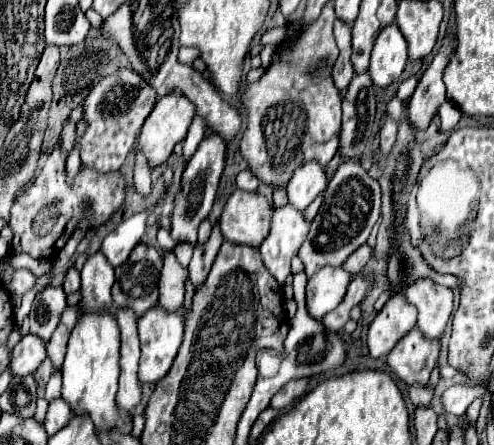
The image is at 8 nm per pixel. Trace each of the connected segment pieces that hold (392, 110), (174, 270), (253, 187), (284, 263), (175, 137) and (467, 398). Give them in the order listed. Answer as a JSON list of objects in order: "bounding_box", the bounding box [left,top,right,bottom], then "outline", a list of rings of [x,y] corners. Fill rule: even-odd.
[{"bounding_box":[386,96,402,122],"outline":[[[395,96],[388,102],[386,113],[390,118],[395,120],[396,122],[399,122],[402,109],[402,101]]]},{"bounding_box":[157,253,189,311],"outline":[[[173,253],[165,255],[165,265],[161,269],[159,277],[159,299],[157,307],[165,311],[179,311],[185,297],[185,279],[189,277],[187,269],[179,265]]]},{"bounding_box":[237,169,261,191],"outline":[[[245,169],[245,171],[241,171],[241,173],[237,175],[237,187],[243,189],[243,191],[257,191],[259,183],[261,183],[261,181],[259,181],[249,169]]]},{"bounding_box":[259,205,309,281],"outline":[[[293,205],[273,209],[271,233],[259,251],[265,267],[277,281],[285,281],[285,277],[291,273],[291,259],[297,255],[307,233],[309,223],[301,211],[293,209]]]},{"bounding_box":[137,93,195,169],"outline":[[[169,93],[169,95],[163,95],[157,99],[153,111],[149,113],[149,117],[145,119],[145,125],[137,137],[137,145],[141,149],[141,153],[145,155],[147,163],[151,169],[159,167],[161,163],[165,163],[169,159],[169,155],[173,153],[173,147],[185,139],[187,135],[187,129],[191,125],[195,117],[195,109],[191,105],[189,99],[185,99],[183,95],[177,95],[177,93]]]},{"bounding_box":[441,385,477,417],"outline":[[[453,385],[453,387],[445,389],[441,403],[443,403],[445,413],[461,417],[473,399],[477,399],[477,393],[475,393],[473,387],[469,387],[469,385]]]}]

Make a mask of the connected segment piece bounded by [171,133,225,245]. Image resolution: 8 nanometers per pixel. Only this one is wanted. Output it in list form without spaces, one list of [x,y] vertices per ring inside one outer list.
[[[213,133],[199,143],[199,149],[195,151],[195,155],[191,157],[191,161],[183,171],[181,189],[175,195],[175,207],[171,213],[171,233],[173,233],[171,237],[177,243],[191,243],[191,245],[197,243],[197,229],[213,207],[223,167],[225,167],[225,143],[221,137]]]

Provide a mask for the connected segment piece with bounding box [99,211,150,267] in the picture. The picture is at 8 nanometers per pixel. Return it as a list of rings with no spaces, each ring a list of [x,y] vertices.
[[[141,211],[129,219],[125,219],[123,223],[119,223],[101,243],[101,253],[107,257],[107,261],[117,267],[121,265],[129,253],[133,251],[133,247],[139,243],[143,231],[145,231],[145,223],[150,212]]]

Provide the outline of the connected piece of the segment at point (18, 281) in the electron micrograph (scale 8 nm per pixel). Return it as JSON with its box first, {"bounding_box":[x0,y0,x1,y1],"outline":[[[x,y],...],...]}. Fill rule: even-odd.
{"bounding_box":[9,271,37,295],"outline":[[[15,271],[13,273],[13,279],[9,283],[9,289],[13,295],[25,295],[27,291],[31,291],[37,283],[37,277],[31,273],[31,271]]]}

